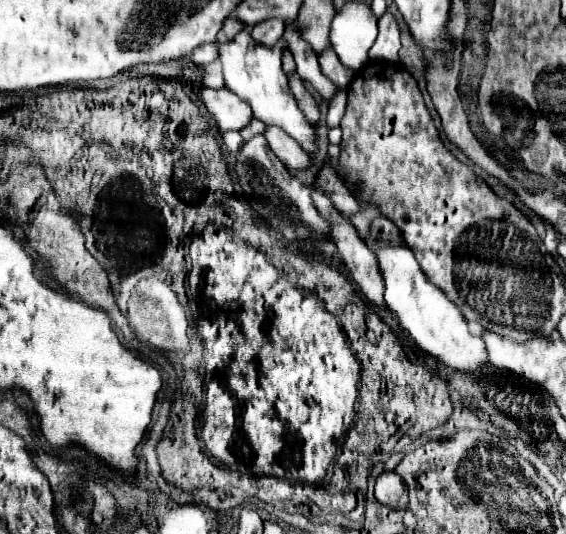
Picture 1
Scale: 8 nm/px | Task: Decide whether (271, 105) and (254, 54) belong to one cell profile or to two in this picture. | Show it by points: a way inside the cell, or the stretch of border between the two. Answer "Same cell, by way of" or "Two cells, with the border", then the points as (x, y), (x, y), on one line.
Same cell, by way of (266, 78)

